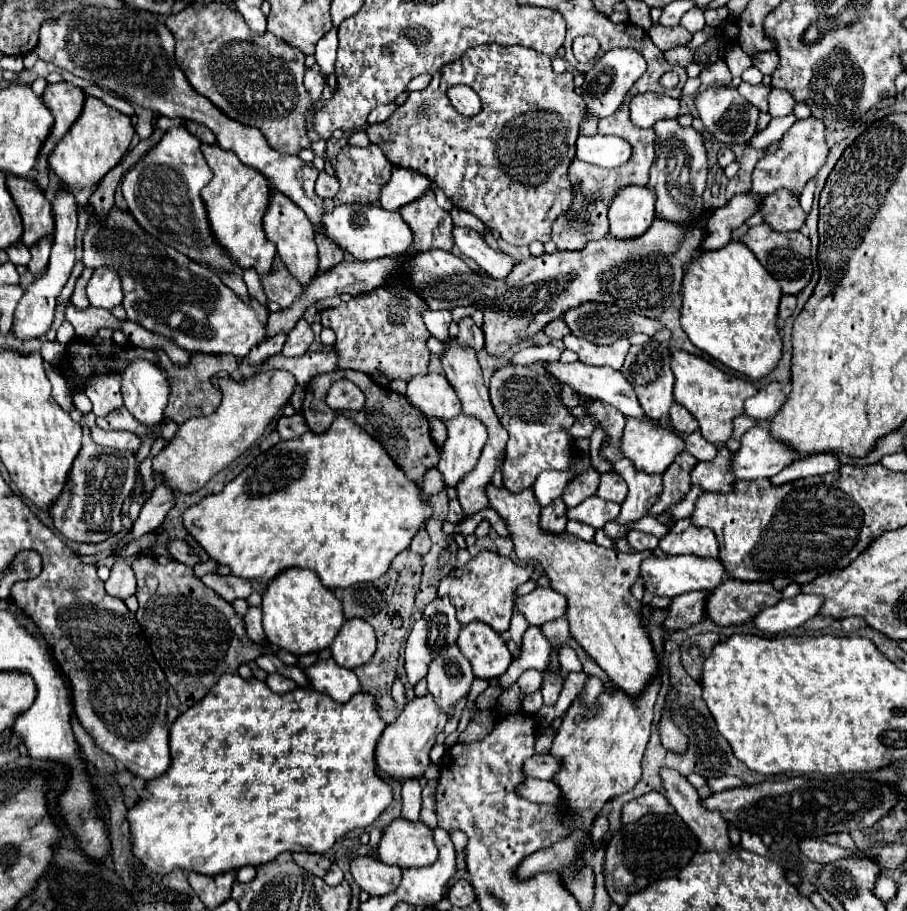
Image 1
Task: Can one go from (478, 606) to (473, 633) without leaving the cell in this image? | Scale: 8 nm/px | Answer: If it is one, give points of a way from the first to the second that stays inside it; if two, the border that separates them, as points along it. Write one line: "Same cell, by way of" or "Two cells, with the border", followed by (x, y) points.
Two cells, with the border (462, 626), (468, 625), (471, 621), (482, 621), (482, 624), (487, 624), (490, 628), (493, 628), (495, 631), (497, 631), (497, 633), (503, 634)

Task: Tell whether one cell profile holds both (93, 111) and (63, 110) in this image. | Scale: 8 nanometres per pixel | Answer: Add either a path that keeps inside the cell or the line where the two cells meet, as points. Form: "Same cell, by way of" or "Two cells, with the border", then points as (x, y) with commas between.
Two cells, with the border (50, 172), (47, 164), (49, 153), (53, 151), (55, 145), (69, 132), (73, 123), (78, 121), (88, 96)

